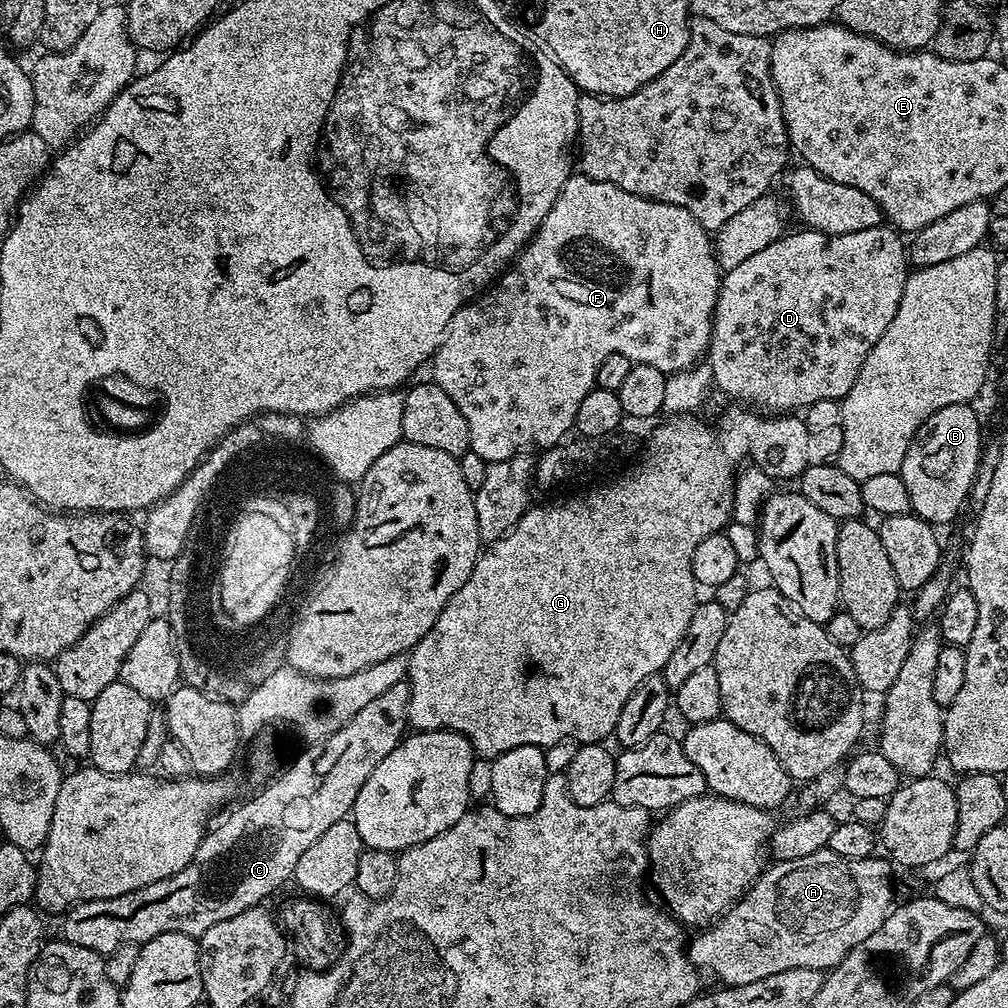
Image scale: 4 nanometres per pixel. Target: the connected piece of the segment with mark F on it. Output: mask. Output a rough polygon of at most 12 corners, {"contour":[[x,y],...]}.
{"contour":[[573,174],[430,361],[493,464],[705,359],[690,210]]}

